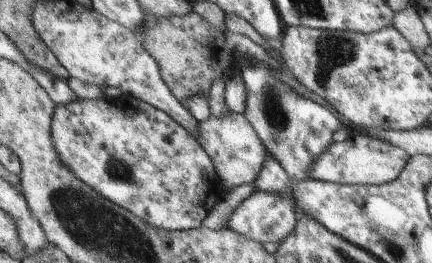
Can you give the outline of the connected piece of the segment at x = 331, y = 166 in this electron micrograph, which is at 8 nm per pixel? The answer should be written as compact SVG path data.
M364 135L333 142L313 163L310 178L343 185L383 185L395 181L412 155L400 147Z

